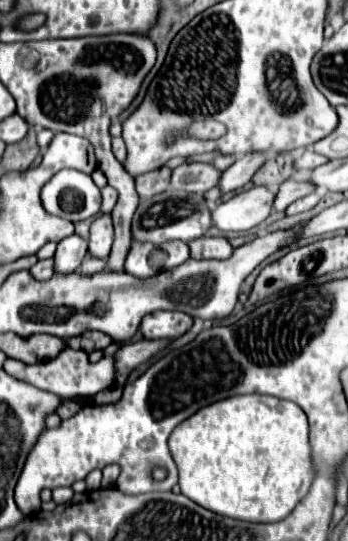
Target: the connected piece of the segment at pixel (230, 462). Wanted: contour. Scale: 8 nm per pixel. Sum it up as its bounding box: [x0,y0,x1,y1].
[169,395,313,523]

